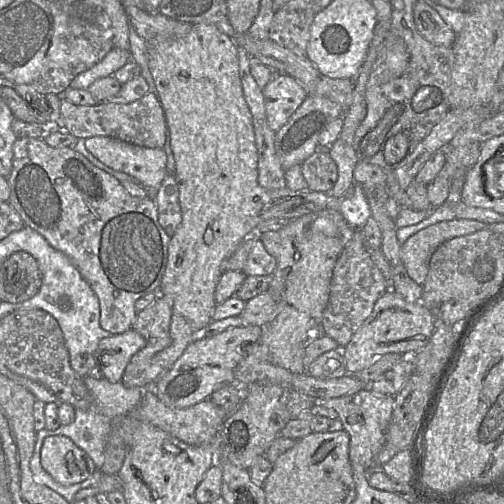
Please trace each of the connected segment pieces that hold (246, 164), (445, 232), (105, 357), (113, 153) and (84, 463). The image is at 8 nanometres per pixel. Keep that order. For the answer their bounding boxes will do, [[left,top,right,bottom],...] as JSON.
[[146,23,341,383],[400,220,486,286],[93,329,146,382],[85,136,166,189],[41,435,97,486]]

